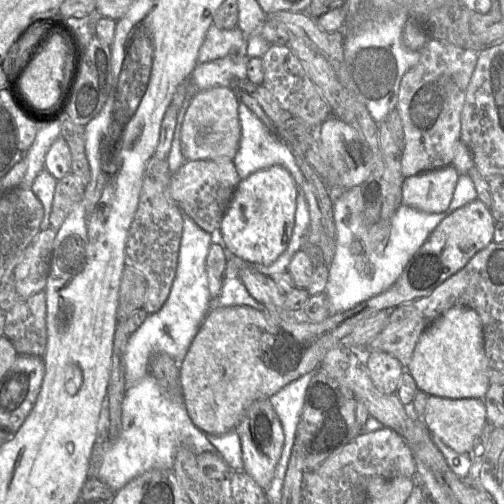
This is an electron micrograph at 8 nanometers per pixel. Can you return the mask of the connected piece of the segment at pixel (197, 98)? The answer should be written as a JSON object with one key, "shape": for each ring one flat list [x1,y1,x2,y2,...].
{"shape":[[229,87,198,90,188,107,181,126,181,150,187,161,233,160,240,143,241,125,238,97]]}

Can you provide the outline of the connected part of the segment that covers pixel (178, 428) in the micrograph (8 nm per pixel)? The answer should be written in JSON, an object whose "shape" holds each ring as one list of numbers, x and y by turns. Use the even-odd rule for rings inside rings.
{"shape":[[151,374,128,388,122,405,122,429,117,439,108,444,102,459,95,453,93,462,90,459,89,477,96,477,103,481,113,493,135,477,154,469,173,470,175,454,179,447,192,450,196,455,202,452,218,453,209,442,207,435,194,425,185,407,182,390,164,391]]}

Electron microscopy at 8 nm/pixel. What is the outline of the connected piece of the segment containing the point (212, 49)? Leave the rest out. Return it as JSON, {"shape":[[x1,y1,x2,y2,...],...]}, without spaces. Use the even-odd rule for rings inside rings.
{"shape":[[211,25,198,52,198,62,210,62,228,56,231,49,240,45,247,36,237,26,230,30,223,30]]}

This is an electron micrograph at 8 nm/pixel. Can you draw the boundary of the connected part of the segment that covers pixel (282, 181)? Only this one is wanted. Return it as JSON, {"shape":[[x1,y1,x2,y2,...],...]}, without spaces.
{"shape":[[274,165,254,172,238,184,223,217,222,245,247,263,271,265,287,248,295,225,298,186,287,169]]}

